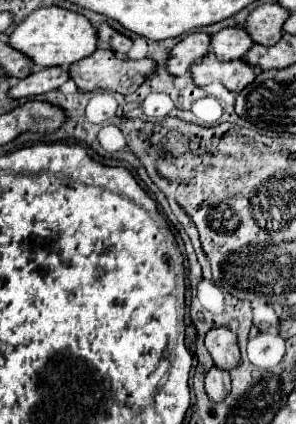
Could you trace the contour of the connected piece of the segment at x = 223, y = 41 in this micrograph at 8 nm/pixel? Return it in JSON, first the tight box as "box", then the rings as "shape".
{"box":[210,28,252,62],"shape":[[[224,28],[210,38],[210,50],[222,62],[242,58],[250,46],[252,46],[252,40],[244,28]]]}

